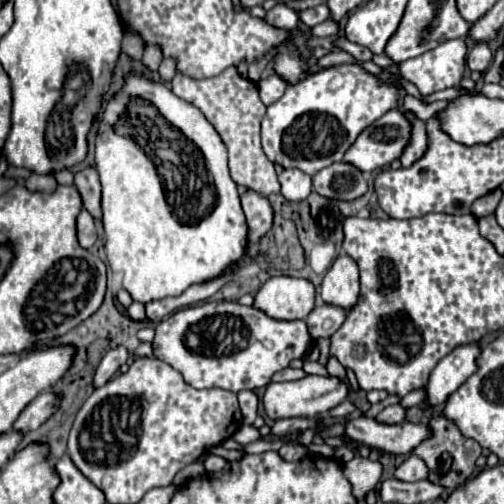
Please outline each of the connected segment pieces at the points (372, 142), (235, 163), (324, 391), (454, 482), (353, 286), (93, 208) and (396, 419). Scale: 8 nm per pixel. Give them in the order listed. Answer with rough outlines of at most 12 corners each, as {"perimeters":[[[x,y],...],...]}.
{"perimeters":[[[403,107],[387,111],[343,157],[367,173],[389,167],[411,141]],[[229,67],[211,79],[177,71],[171,91],[215,127],[237,185],[281,193],[261,149],[265,105]],[[305,375],[269,383],[271,419],[313,417],[349,395],[339,377]],[[437,413],[417,453],[429,481],[453,491],[475,473],[481,445]],[[339,255],[321,283],[321,299],[351,309],[359,269]],[[97,171],[75,173],[75,187],[83,207],[101,217],[101,185]],[[401,405],[385,407],[375,419],[381,423],[403,423]]]}

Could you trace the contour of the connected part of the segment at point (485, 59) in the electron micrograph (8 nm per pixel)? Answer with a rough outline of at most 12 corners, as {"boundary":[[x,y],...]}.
{"boundary":[[485,41],[467,55],[471,71],[483,73],[493,61]]}

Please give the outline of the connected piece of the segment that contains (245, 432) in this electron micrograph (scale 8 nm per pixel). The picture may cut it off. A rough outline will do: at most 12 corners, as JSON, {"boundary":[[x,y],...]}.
{"boundary":[[241,425],[233,435],[239,445],[257,441],[259,429],[253,425]]}

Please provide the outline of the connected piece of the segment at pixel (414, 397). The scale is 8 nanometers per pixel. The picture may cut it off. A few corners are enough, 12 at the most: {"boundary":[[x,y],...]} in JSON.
{"boundary":[[426,390],[411,391],[402,398],[401,405],[408,409],[426,399]]}

